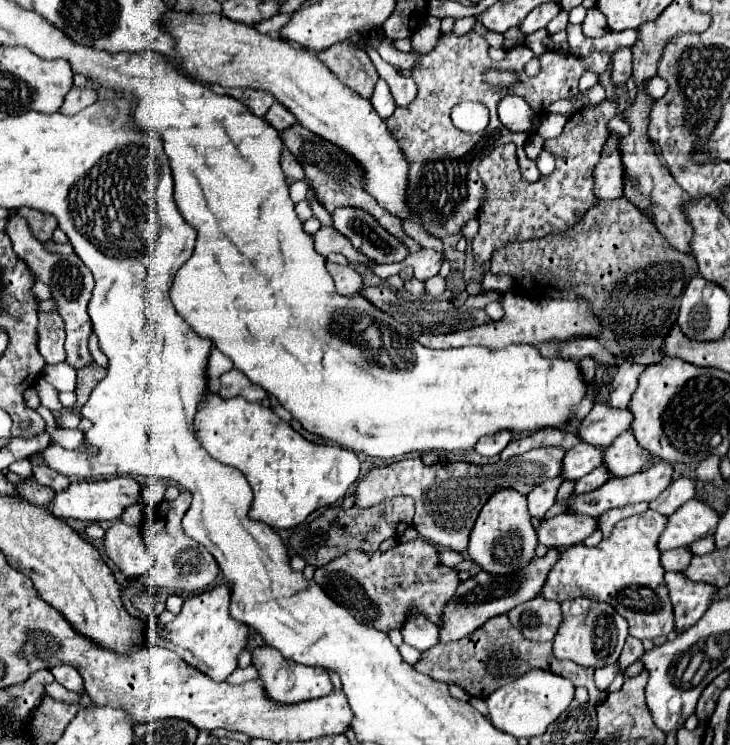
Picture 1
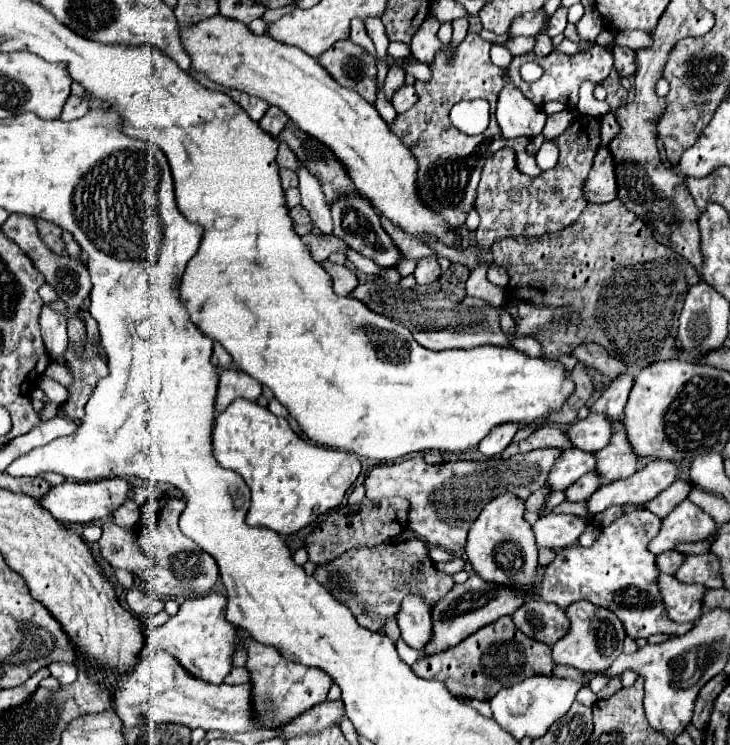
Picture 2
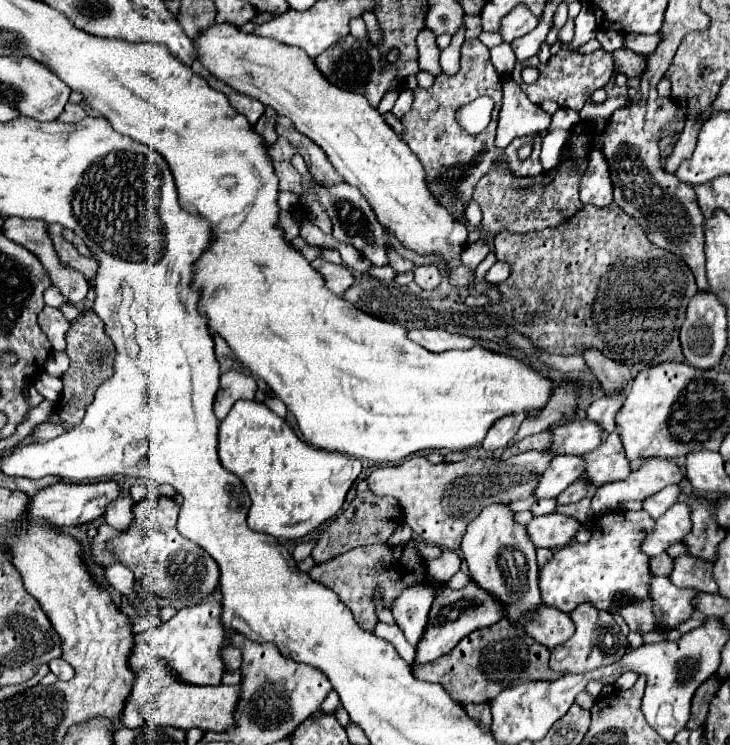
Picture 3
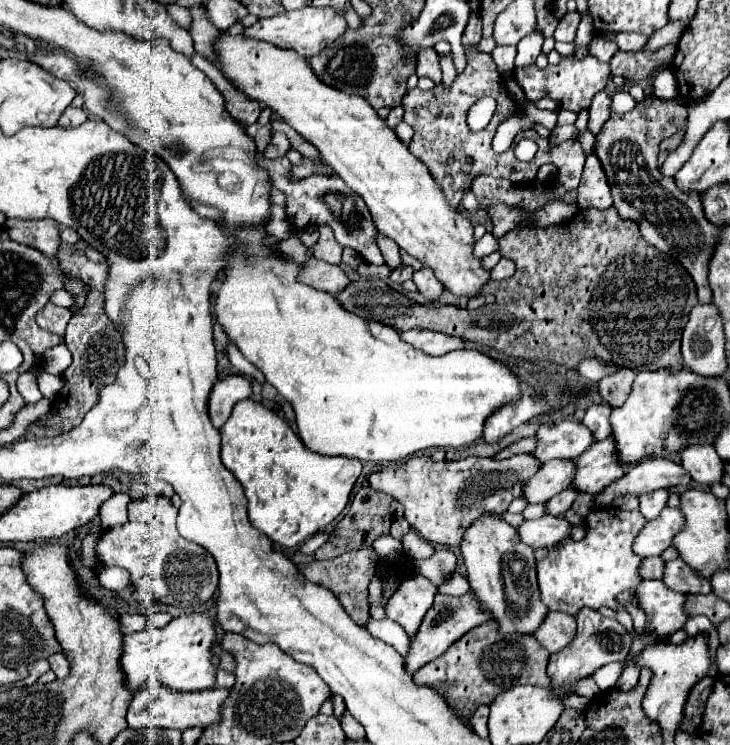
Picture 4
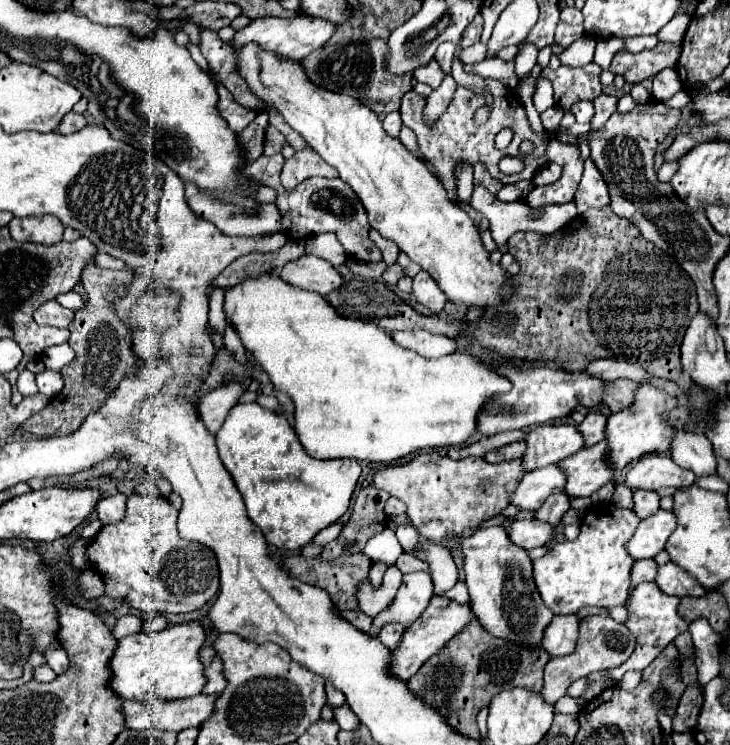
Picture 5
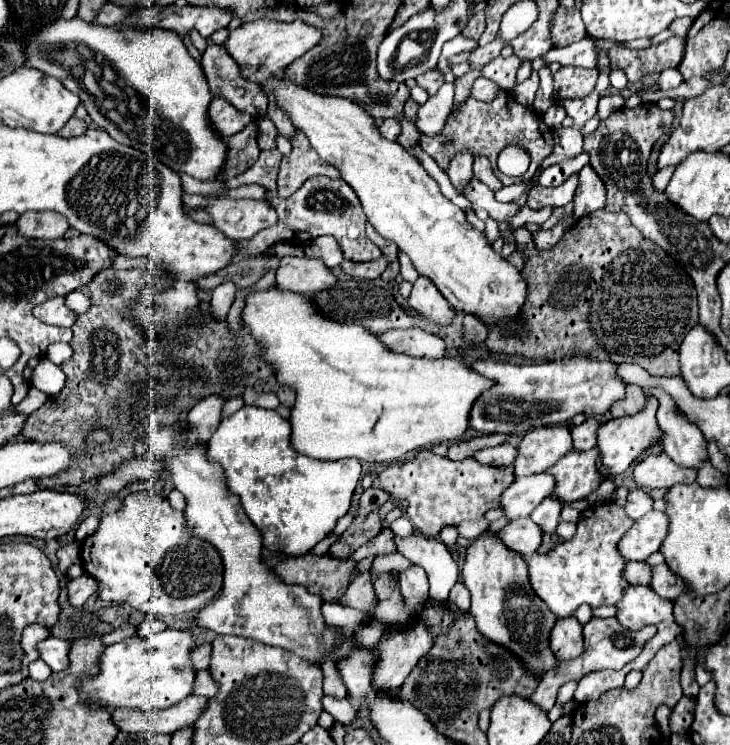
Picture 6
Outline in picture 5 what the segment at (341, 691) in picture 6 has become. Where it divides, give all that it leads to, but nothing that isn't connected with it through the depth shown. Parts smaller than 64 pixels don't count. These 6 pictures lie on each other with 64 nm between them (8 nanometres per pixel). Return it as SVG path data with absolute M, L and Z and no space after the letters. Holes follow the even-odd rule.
M326 682L326 694L328 694L328 704L330 706L334 706L334 708L340 708L340 706L344 706L344 694L340 694L330 682Z

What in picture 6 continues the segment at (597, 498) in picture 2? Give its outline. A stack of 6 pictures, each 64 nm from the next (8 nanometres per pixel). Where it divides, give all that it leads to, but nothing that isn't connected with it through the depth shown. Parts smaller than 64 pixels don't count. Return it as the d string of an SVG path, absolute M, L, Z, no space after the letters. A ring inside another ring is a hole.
M650 454L636 464L634 482L640 488L672 488L674 484L692 484L696 480L694 468L682 468L670 460L668 454Z

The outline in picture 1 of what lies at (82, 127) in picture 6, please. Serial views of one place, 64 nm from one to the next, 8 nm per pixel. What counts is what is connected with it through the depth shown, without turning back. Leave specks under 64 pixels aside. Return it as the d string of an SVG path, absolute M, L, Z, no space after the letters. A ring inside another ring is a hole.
M72 86L70 92L68 92L68 96L64 98L64 104L62 104L60 110L62 110L64 114L76 114L76 112L80 112L82 108L94 104L96 98L98 98L96 88L92 88L92 86L82 86L82 88Z

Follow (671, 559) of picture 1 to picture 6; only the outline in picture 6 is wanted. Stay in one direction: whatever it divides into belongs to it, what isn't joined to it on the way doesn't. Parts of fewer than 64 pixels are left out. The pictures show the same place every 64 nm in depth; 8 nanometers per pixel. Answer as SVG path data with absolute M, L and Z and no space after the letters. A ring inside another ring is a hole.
M628 562L624 568L624 578L630 584L648 584L652 578L652 566L648 562Z

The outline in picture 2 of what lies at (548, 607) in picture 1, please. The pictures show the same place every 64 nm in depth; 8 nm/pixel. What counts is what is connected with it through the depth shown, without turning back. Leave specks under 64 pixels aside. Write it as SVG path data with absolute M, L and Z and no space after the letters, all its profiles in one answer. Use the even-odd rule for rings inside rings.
M538 596L524 602L512 614L512 620L526 636L544 644L554 644L568 632L568 618L564 610L540 600Z

